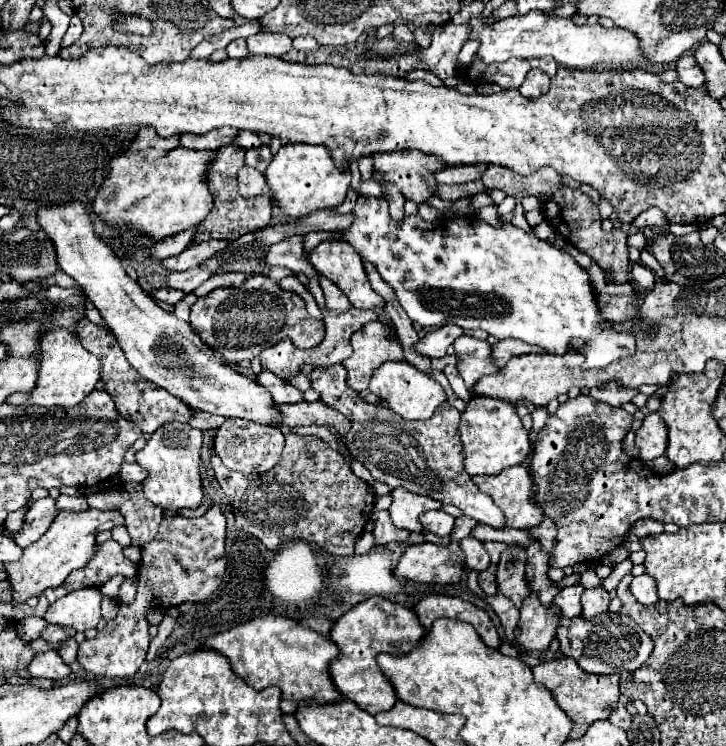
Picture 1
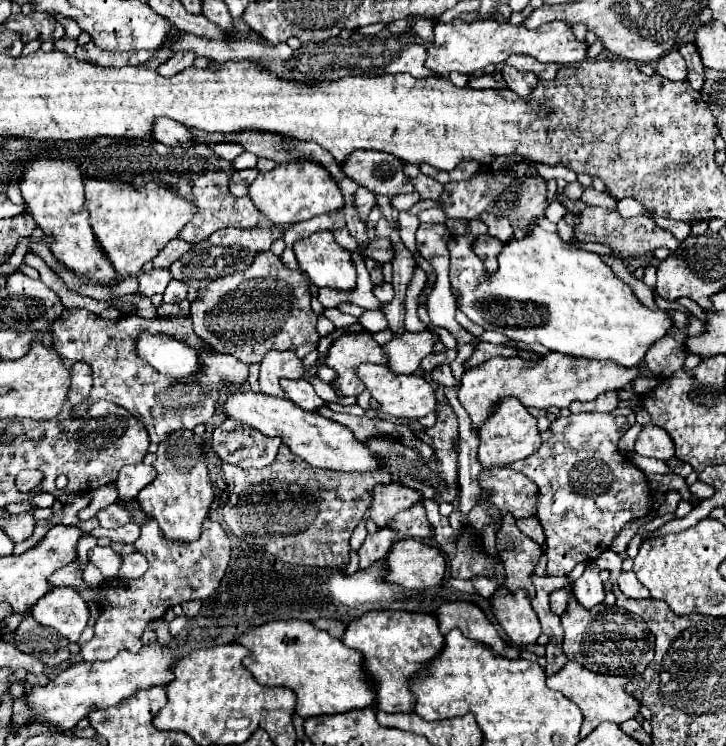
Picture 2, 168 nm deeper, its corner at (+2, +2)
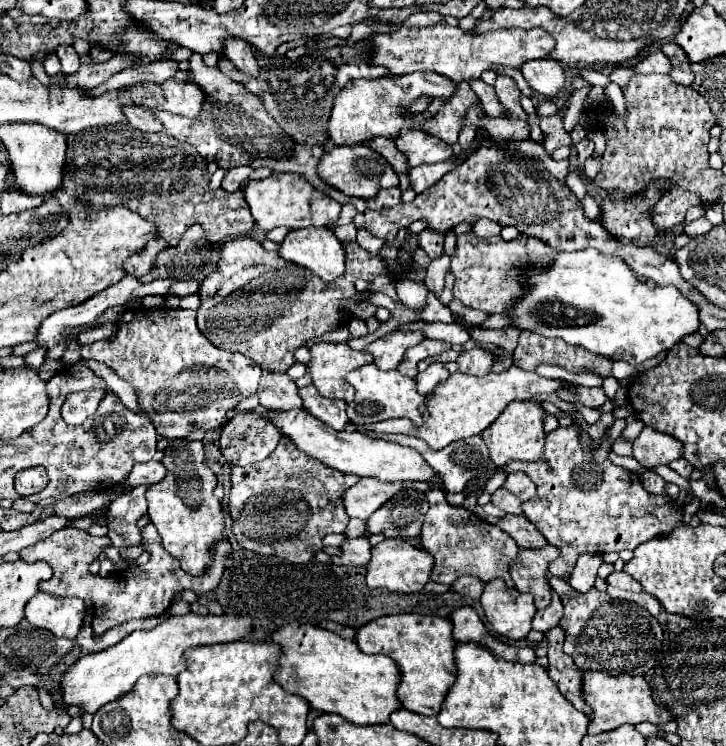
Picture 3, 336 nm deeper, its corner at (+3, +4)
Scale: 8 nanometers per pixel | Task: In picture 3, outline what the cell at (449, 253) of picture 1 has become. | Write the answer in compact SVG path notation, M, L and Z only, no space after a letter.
M586 248L580 252L560 252L548 264L538 266L534 260L520 260L512 272L524 274L524 292L514 298L512 306L504 310L512 328L532 330L546 338L562 338L570 346L582 346L588 352L624 360L628 364L642 364L662 350L670 350L682 336L694 332L700 324L698 308L686 300L674 286L646 286L636 274L618 258Z

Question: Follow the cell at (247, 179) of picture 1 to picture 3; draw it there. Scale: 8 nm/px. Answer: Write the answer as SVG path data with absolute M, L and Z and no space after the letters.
M234 166L234 168L230 168L228 174L222 180L222 188L228 190L228 192L236 192L242 186L242 182L252 174L252 170L254 170L252 166Z

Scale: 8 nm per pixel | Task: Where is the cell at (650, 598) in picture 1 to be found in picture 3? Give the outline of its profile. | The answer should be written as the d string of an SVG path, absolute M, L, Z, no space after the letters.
M612 572L606 584L622 588L622 590L630 590L630 592L642 592L642 586L636 580L632 580L632 576L628 576L626 572Z

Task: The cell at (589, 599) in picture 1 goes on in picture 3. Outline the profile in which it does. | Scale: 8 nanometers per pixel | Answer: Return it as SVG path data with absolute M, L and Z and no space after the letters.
M582 554L576 562L576 568L570 574L570 586L578 592L588 592L594 586L596 580L596 572L602 564L602 558L598 554Z

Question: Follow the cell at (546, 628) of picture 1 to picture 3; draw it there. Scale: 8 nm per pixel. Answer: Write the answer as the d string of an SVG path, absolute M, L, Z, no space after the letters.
M492 580L484 586L480 604L492 628L502 636L522 640L532 630L532 616L536 614L532 594L508 588L504 580Z

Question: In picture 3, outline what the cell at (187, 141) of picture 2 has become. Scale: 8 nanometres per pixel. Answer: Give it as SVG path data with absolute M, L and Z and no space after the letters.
M124 108L124 114L128 116L128 124L142 132L162 132L164 130L162 122L144 108Z

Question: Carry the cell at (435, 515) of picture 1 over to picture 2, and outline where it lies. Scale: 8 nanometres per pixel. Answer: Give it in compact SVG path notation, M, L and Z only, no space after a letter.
M421 502L413 504L409 510L397 514L393 518L393 522L389 522L387 528L397 534L403 534L407 538L427 538L429 530L431 530L427 516L425 516L425 508Z

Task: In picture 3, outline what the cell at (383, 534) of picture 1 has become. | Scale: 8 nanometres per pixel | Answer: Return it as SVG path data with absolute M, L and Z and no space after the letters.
M368 534L356 538L356 540L348 538L340 548L342 548L342 556L340 558L332 558L334 564L342 564L342 566L366 566L370 562L372 544L368 540Z

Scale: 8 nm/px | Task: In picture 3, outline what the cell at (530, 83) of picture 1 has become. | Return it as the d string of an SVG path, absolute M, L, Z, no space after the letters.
M500 74L500 76L496 78L494 88L496 88L496 94L498 94L500 102L508 108L510 118L522 118L522 116L526 116L526 112L524 112L524 110L522 110L522 106L520 106L522 92L520 92L518 84L516 84L510 76Z

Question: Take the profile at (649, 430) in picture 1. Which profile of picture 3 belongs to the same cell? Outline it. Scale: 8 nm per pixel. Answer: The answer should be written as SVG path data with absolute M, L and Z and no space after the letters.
M644 426L640 436L634 440L634 458L646 468L670 464L680 458L680 444L678 440L672 440L672 436L656 432L652 426Z

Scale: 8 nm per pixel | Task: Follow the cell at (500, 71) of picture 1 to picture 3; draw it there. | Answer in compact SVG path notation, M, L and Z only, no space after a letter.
M550 58L528 60L520 66L520 70L522 70L526 82L530 84L530 88L548 98L556 96L564 88L566 74L558 60L550 60Z

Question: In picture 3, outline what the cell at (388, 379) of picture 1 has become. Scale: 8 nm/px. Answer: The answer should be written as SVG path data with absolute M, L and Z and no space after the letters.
M366 364L348 374L348 382L356 388L354 404L348 406L348 418L352 424L374 424L390 418L408 418L414 424L424 424L426 396L416 390L416 380L402 376L398 370L382 372L374 364Z

